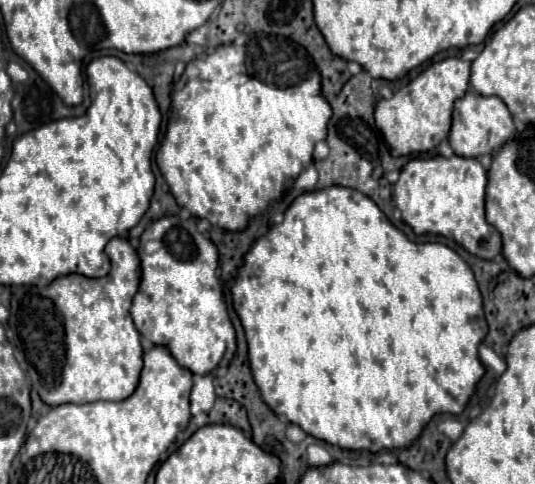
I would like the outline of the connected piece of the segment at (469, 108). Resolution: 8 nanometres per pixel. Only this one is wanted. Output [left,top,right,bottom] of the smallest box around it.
[447,91,515,157]

